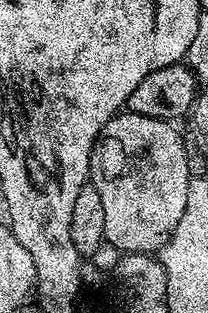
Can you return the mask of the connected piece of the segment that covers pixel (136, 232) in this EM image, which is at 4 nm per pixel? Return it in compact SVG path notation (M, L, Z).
M125 110L116 115L98 133L90 157L90 186L98 189L102 209L106 213L104 242L114 245L121 253L156 253L172 236L172 230L182 221L188 192L188 151L184 139L175 131L171 122L154 117L142 117Z

